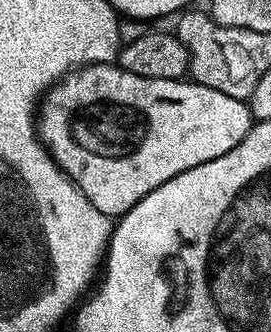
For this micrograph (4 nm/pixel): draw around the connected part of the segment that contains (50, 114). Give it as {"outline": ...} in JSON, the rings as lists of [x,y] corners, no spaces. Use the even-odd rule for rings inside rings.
{"outline":[[[115,63],[89,64],[77,68],[75,72],[68,73],[59,84],[49,88],[38,104],[40,140],[48,149],[52,160],[80,187],[82,194],[86,194],[86,198],[90,198],[90,202],[94,202],[94,206],[98,206],[98,210],[102,210],[102,214],[113,218],[124,216],[138,201],[146,198],[146,194],[158,190],[158,186],[162,186],[166,182],[170,182],[170,178],[174,178],[194,166],[202,166],[202,162],[222,158],[222,154],[234,150],[234,146],[238,146],[238,142],[242,142],[242,138],[246,138],[246,134],[251,130],[253,123],[252,111],[249,110],[247,103],[239,95],[226,92],[221,87],[207,88],[201,84],[189,82],[184,78],[179,80],[142,78],[138,74],[130,74],[125,68],[119,67]]]}

